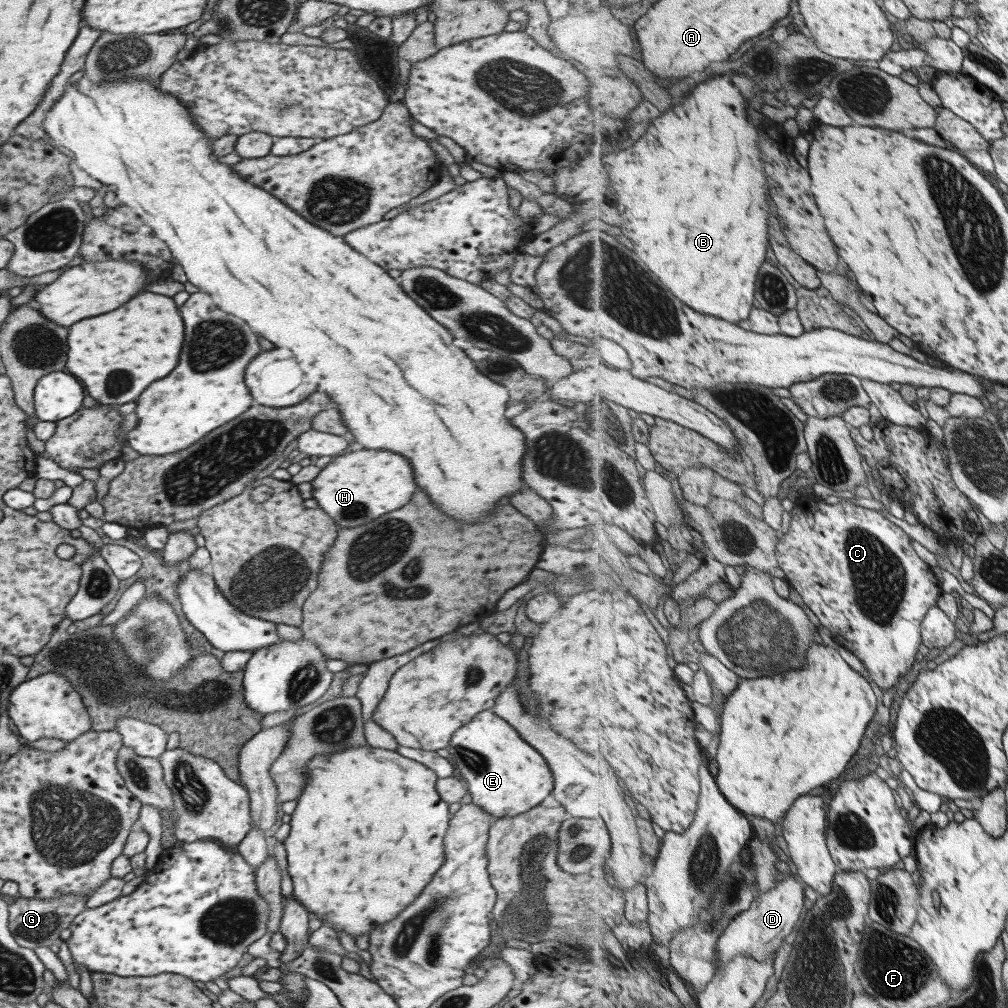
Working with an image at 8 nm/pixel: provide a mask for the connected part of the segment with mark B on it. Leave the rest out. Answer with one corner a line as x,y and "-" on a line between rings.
731,76
709,80
694,87
692,93
681,99
670,109
667,109
659,117
651,120
645,136
639,140
639,144
631,150
625,150
625,144
616,150
609,150
604,153
606,164
609,166
610,183
612,190
609,196
613,198
613,206
619,206
623,212
625,224
623,224
623,234
633,240
633,250
649,264
649,268
671,288
671,292
677,298
681,298
683,303
691,306
697,312
711,315
723,320
740,323
747,320
756,306
756,285
761,267
766,263
767,252
769,252
769,214
773,206
769,202
769,184
767,184
767,172
761,160
761,148
759,148
760,126
753,126
747,118
747,108
756,107
750,99
741,94
741,90
733,84

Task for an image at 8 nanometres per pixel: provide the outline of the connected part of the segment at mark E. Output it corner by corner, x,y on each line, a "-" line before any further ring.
490,709
478,712
467,724
453,732
446,750
449,752
447,758
454,765
454,769
459,772
462,780
467,783
471,803
480,806
492,817
492,820
527,812
530,808
537,806
552,791
552,774
545,759
534,748
531,748
509,723
493,714

